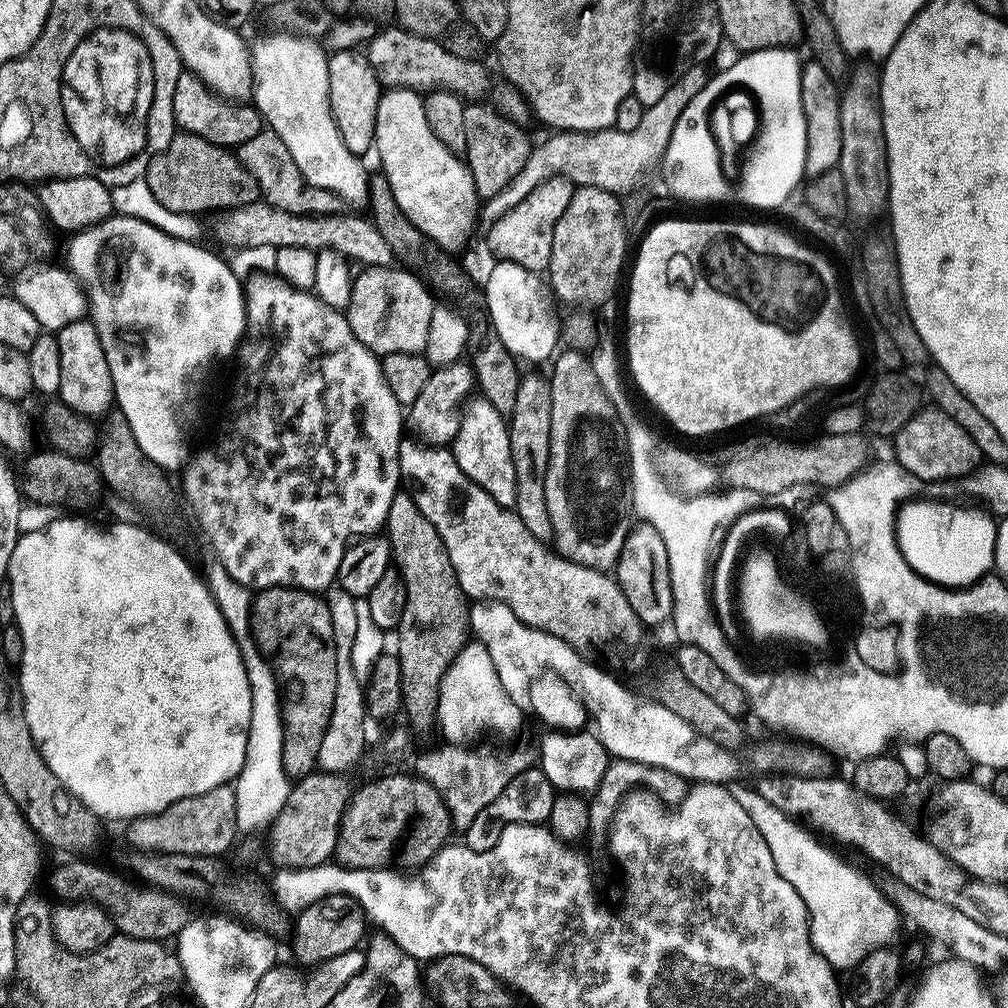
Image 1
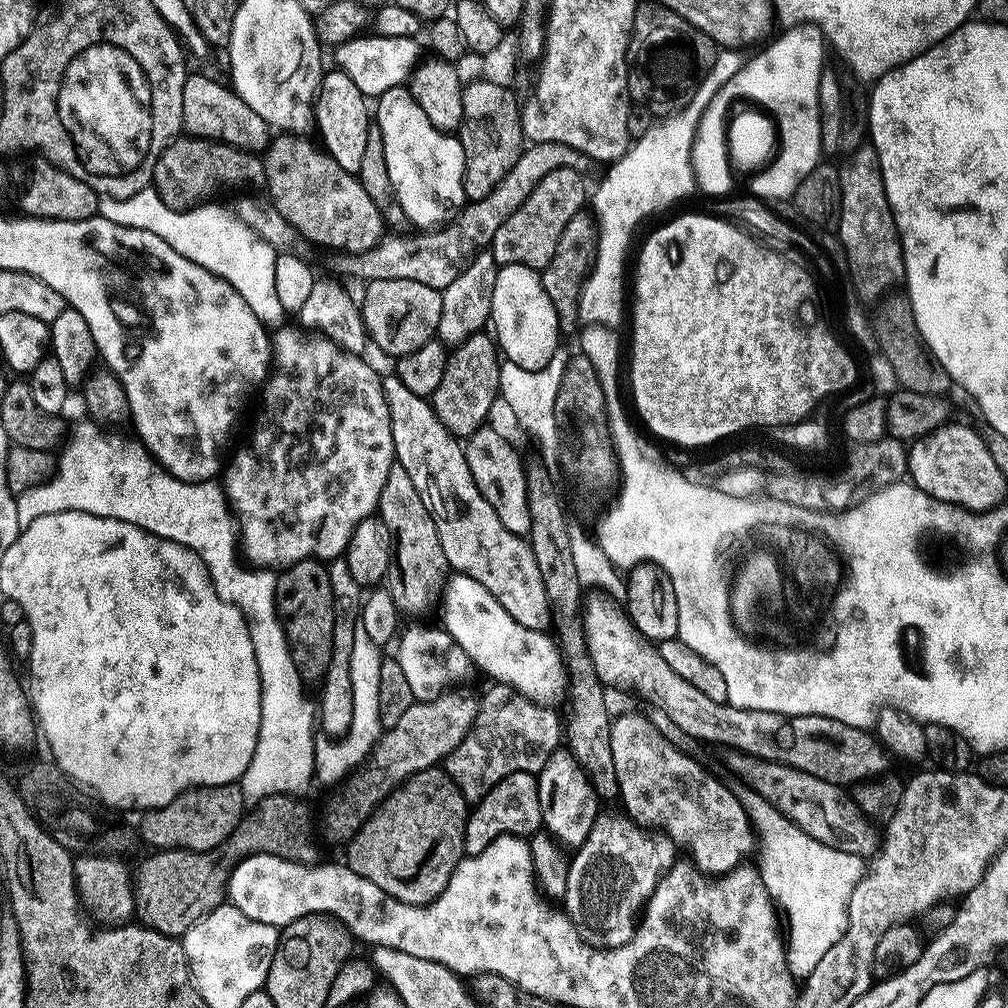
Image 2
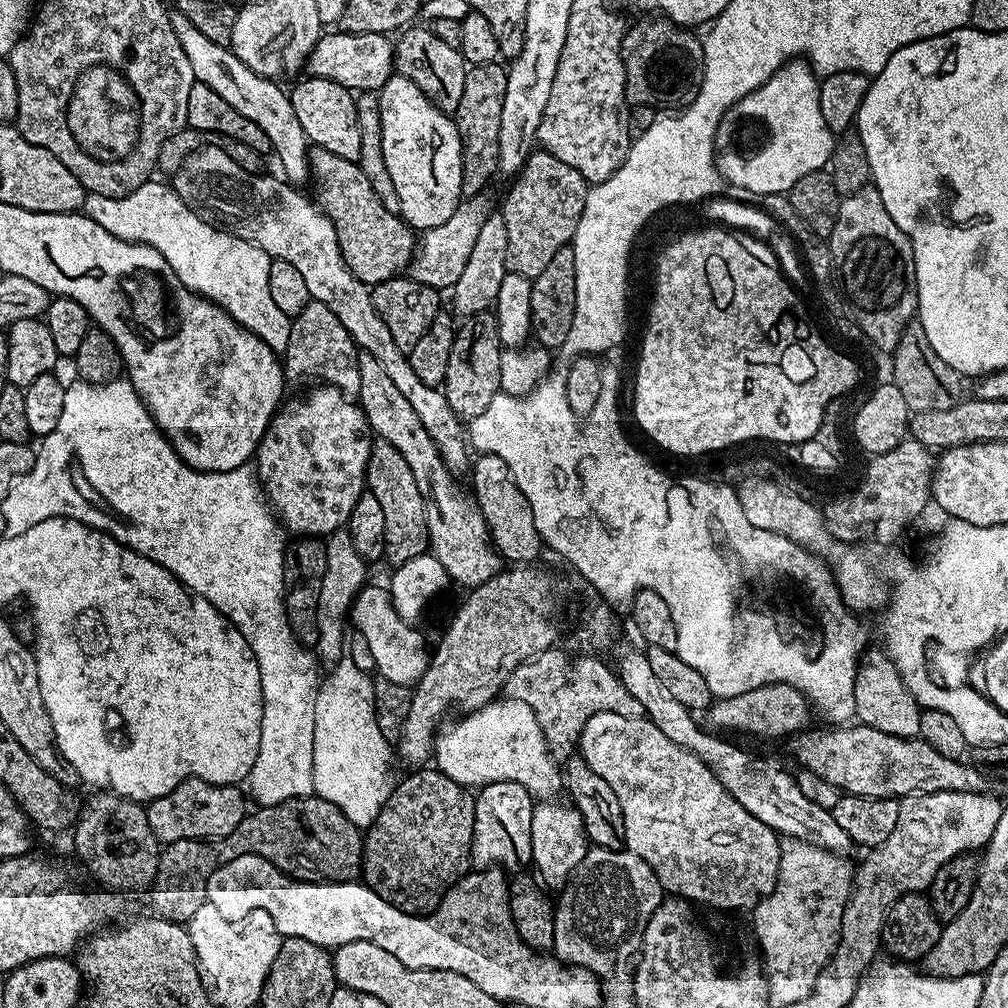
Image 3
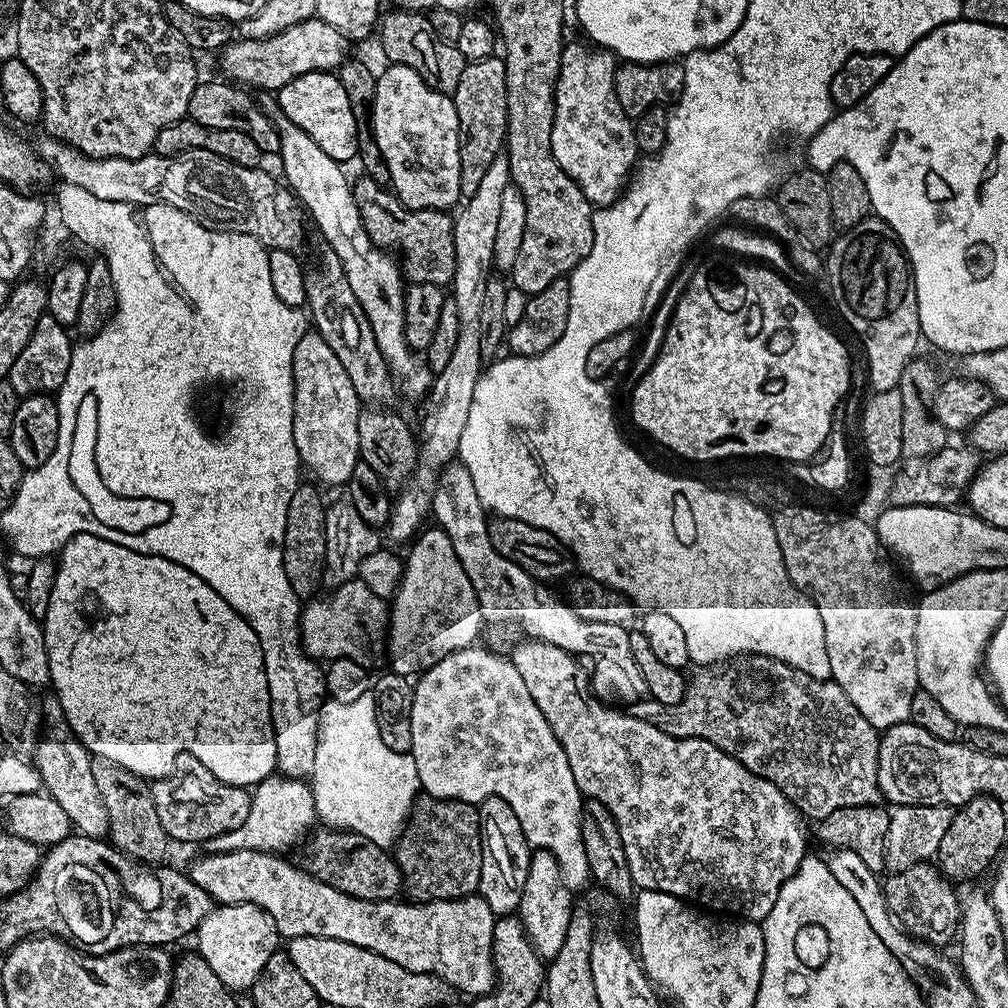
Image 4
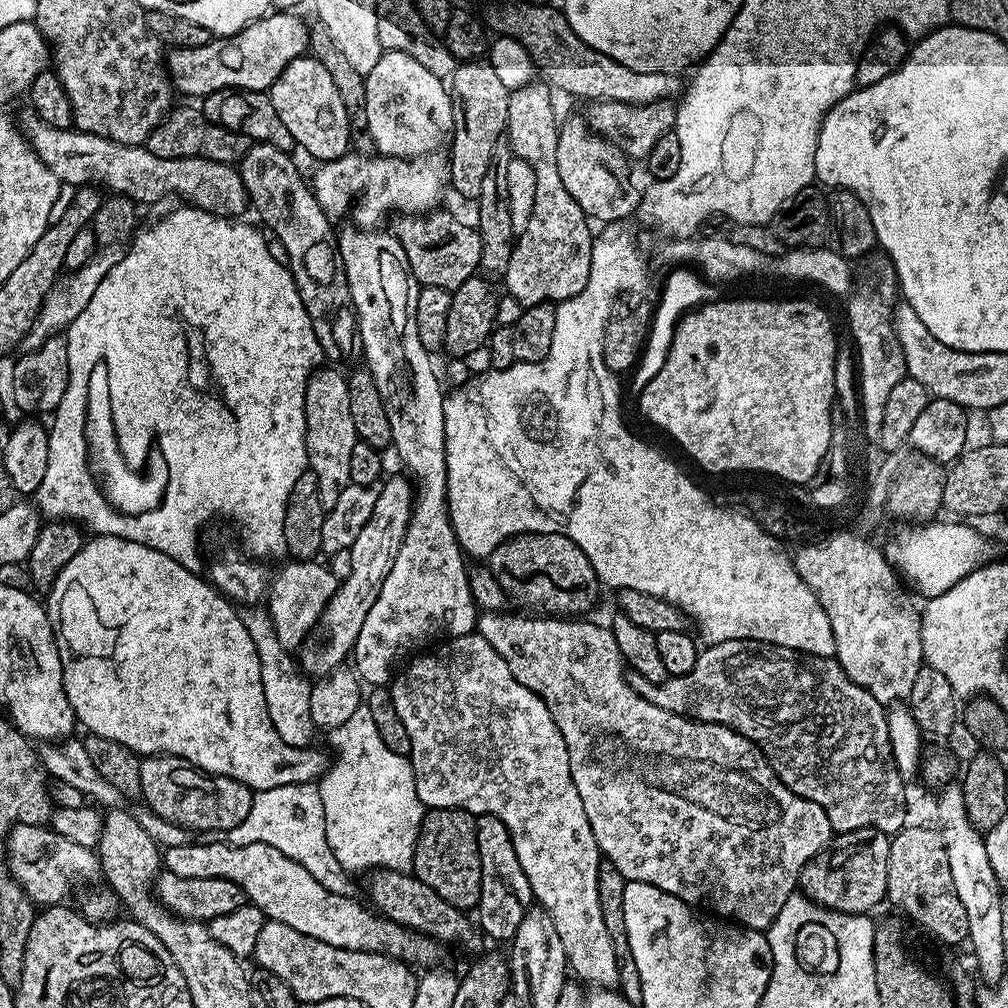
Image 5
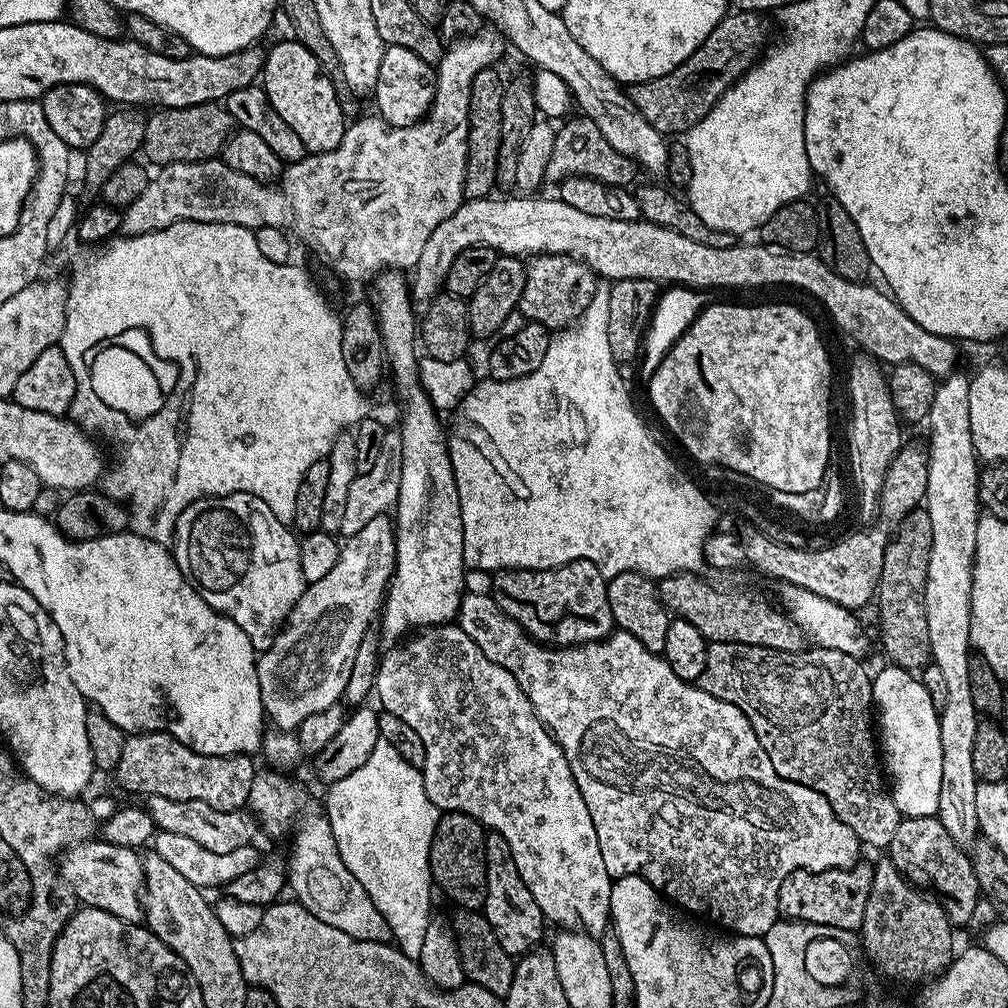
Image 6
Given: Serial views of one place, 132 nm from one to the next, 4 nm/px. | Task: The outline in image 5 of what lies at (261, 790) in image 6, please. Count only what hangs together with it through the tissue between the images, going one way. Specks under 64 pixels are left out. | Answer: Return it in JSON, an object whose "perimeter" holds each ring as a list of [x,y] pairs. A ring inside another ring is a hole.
{"perimeter":[[[315,783],[291,784],[290,786],[274,786],[274,790],[262,790],[252,797],[250,814],[242,818],[237,828],[227,833],[230,844],[265,844],[274,846],[274,850],[282,850],[286,858],[294,858],[298,866],[306,866],[306,871],[326,886],[334,894],[349,895],[353,890],[350,873],[338,858],[334,858],[334,850],[330,850],[330,842],[326,842],[326,814],[322,810],[322,794]]]}

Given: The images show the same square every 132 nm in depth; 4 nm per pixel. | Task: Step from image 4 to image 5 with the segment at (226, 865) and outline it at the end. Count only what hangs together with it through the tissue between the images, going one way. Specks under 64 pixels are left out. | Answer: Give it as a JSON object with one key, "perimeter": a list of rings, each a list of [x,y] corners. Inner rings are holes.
{"perimeter":[[[189,842],[181,848],[170,848],[163,853],[162,864],[167,871],[181,875],[182,878],[226,878],[238,886],[242,886],[245,897],[255,908],[262,910],[268,920],[282,922],[282,926],[290,926],[293,930],[298,930],[298,934],[306,934],[310,938],[318,938],[330,946],[339,948],[349,948],[350,950],[362,950],[363,952],[384,952],[387,956],[392,956],[396,960],[403,960],[409,966],[416,964],[431,965],[432,959],[436,956],[437,941],[431,936],[426,936],[422,932],[413,931],[410,928],[403,928],[401,924],[396,924],[387,916],[380,915],[371,907],[359,904],[352,900],[351,895],[343,896],[334,894],[322,886],[322,882],[317,882],[306,866],[298,866],[294,858],[286,858],[282,850],[274,850],[274,846],[265,844],[195,844]]]}

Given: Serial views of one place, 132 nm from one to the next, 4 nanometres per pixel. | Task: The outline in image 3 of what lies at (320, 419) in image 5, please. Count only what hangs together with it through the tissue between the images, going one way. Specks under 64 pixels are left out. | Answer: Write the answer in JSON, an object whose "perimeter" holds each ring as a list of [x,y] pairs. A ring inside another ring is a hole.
{"perimeter":[[[309,299],[308,305],[292,320],[292,329],[288,345],[282,353],[282,363],[284,365],[284,379],[289,385],[300,384],[303,380],[312,380],[308,382],[323,382],[325,385],[341,388],[346,396],[355,397],[360,391],[358,382],[358,366],[360,365],[360,356],[356,343],[352,341],[352,335],[338,322],[334,310],[330,306],[324,306],[322,302]]]}

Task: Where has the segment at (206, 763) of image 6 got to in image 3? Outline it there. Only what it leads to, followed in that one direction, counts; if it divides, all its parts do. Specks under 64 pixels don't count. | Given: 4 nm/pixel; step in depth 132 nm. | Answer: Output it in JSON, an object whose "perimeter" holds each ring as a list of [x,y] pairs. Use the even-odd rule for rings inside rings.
{"perimeter":[[[183,780],[170,794],[157,800],[147,801],[146,811],[150,830],[154,830],[161,845],[173,844],[179,840],[217,840],[230,834],[242,822],[246,814],[244,796],[234,784],[211,784],[205,780]]]}

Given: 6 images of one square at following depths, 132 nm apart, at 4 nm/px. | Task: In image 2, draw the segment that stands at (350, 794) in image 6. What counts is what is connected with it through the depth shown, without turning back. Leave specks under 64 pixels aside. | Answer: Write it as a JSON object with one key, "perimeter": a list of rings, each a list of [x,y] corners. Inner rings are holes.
{"perimeter":[[[358,626],[354,630],[354,650],[350,650],[350,682],[352,683],[352,714],[341,744],[320,744],[314,748],[314,776],[317,781],[332,783],[340,776],[345,777],[375,747],[382,733],[380,715],[378,714],[378,670],[382,659],[381,645],[370,640],[364,628]]]}

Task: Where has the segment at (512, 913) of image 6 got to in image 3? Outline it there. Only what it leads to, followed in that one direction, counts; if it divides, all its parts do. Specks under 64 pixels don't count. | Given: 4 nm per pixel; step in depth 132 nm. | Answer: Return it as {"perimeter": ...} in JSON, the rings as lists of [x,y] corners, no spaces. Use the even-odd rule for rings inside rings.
{"perimeter":[[[518,782],[485,784],[475,793],[475,798],[471,867],[476,870],[492,870],[499,866],[509,870],[519,864],[527,865],[532,858],[530,822],[534,797],[528,793],[526,786]]]}

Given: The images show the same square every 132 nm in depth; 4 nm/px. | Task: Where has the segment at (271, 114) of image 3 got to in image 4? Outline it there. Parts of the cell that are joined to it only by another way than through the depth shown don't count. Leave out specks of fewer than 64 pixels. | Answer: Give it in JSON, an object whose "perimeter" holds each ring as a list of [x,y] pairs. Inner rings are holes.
{"perimeter":[[[277,115],[275,121],[280,132],[278,159],[284,167],[283,179],[287,187],[310,217],[311,223],[313,220],[317,230],[324,235],[328,243],[325,245],[338,254],[350,282],[350,290],[354,290],[354,298],[358,298],[366,318],[372,323],[378,350],[384,355],[399,391],[403,395],[405,392],[408,396],[423,397],[431,389],[434,376],[421,361],[420,364],[416,361],[417,353],[409,348],[404,337],[406,280],[397,257],[391,251],[378,247],[370,234],[366,234],[354,202],[350,176],[340,169],[343,168],[341,161],[330,158],[330,154],[326,154],[326,150],[321,150],[318,142],[310,138],[310,134],[298,130],[298,126],[294,126],[294,122],[287,120],[284,115]]]}

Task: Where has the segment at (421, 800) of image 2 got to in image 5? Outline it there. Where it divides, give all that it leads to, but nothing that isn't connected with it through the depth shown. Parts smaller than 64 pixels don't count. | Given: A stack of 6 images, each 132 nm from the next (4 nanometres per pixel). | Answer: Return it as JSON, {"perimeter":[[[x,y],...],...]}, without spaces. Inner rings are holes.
{"perimeter":[[[430,808],[425,811],[416,839],[412,872],[448,904],[461,910],[479,905],[482,890],[482,862],[476,833],[477,817],[461,808]]]}

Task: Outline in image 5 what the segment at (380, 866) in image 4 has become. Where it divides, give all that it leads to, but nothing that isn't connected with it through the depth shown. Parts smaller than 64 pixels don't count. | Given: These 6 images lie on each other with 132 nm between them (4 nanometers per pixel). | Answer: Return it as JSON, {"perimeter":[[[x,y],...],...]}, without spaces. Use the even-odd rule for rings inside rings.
{"perimeter":[[[377,868],[367,877],[368,896],[371,907],[382,916],[387,916],[403,928],[410,928],[431,936],[438,942],[443,940],[457,940],[460,944],[472,944],[478,937],[478,928],[475,923],[468,921],[469,913],[448,904],[426,882],[422,882],[412,872],[399,872],[389,868]]]}

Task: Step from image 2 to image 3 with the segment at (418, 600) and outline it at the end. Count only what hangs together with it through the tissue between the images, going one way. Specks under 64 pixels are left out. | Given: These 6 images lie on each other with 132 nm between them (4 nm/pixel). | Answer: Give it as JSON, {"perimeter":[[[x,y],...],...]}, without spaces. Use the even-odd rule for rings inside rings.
{"perimeter":[[[377,439],[372,445],[366,488],[378,498],[382,506],[382,515],[386,518],[386,556],[393,565],[406,563],[418,555],[427,553],[430,548],[428,538],[428,515],[422,498],[422,490],[418,490],[418,482],[414,480],[414,470],[410,470],[406,458],[390,446],[390,442]]]}

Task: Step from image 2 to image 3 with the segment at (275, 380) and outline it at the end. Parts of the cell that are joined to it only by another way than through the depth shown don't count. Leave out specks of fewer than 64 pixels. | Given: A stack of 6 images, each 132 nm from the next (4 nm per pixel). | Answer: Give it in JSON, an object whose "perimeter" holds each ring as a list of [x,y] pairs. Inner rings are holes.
{"perimeter":[[[309,388],[312,389],[305,396],[281,403],[268,424],[266,434],[256,447],[254,471],[262,485],[263,495],[289,533],[296,532],[292,534],[297,537],[327,538],[347,525],[354,510],[354,502],[358,502],[358,498],[366,490],[374,433],[369,428],[368,418],[359,403],[353,397],[346,396],[341,388]]]}

